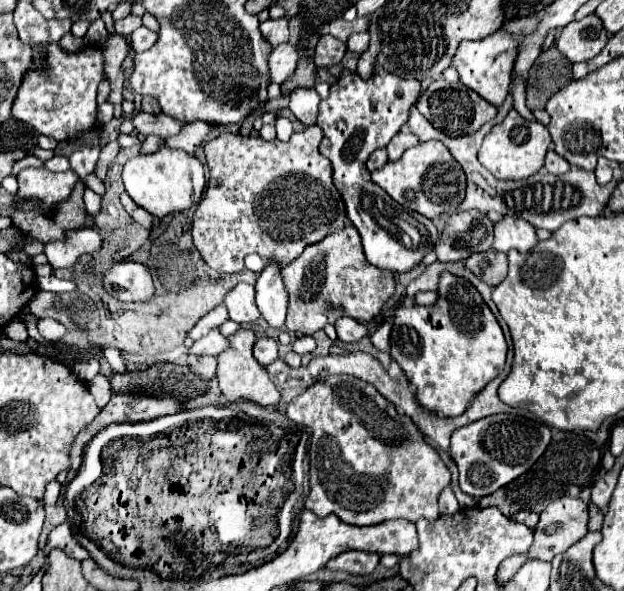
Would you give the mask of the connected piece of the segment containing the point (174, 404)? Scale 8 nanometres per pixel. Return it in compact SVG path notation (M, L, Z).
M113 394L109 404L101 408L101 412L95 416L93 424L89 428L81 430L77 440L73 442L73 448L69 450L71 466L69 474L75 474L75 470L81 464L83 458L83 446L105 426L115 422L147 422L165 414L175 414L179 410L179 402L175 398L163 398L163 396L131 396L131 394Z

